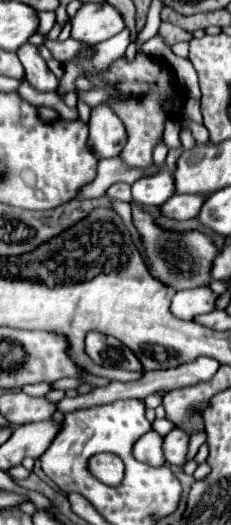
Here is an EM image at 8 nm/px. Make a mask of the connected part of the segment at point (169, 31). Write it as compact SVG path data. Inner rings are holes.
M161 23L161 27L159 27L159 35L161 35L169 45L173 45L173 43L177 43L177 41L191 41L191 39L193 39L191 33L183 31L183 29L175 27L175 25L165 25L165 23Z

